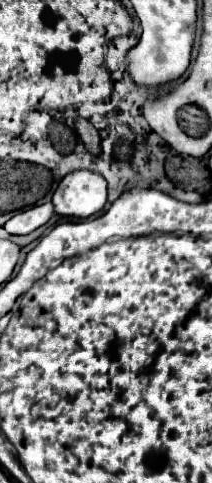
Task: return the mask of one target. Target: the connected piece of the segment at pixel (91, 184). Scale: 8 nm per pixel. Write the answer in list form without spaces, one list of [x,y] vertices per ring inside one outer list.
[[[89,169],[63,177],[53,193],[55,213],[63,217],[91,217],[107,203],[107,181]]]

